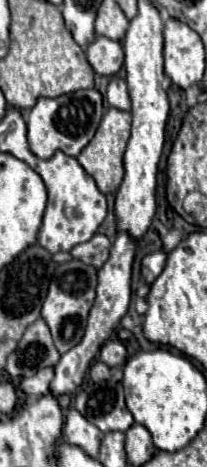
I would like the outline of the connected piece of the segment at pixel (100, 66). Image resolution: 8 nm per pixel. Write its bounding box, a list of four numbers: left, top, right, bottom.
[87,36,123,76]

